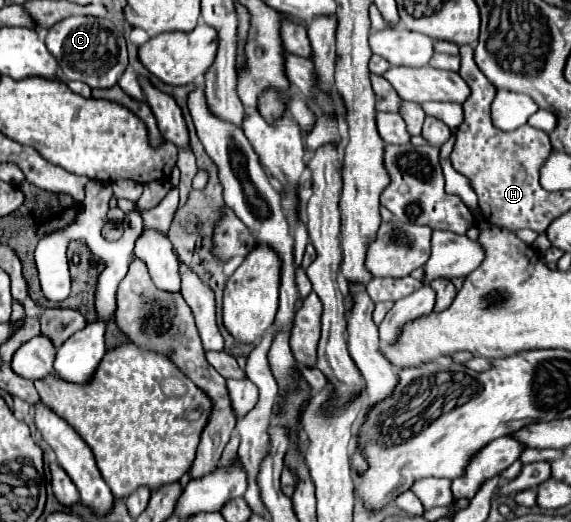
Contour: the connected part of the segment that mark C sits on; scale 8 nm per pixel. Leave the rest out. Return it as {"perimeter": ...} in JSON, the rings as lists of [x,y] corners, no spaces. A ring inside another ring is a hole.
{"perimeter":[[[67,17],[49,29],[45,39],[47,49],[57,59],[65,79],[77,79],[89,87],[113,87],[127,69],[125,37],[115,29],[109,19],[103,17]]]}

